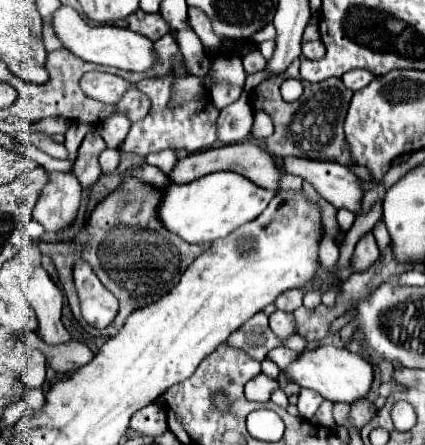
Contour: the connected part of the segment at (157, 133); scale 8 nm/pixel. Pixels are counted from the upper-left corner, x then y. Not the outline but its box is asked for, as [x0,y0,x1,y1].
[120,66,218,156]

